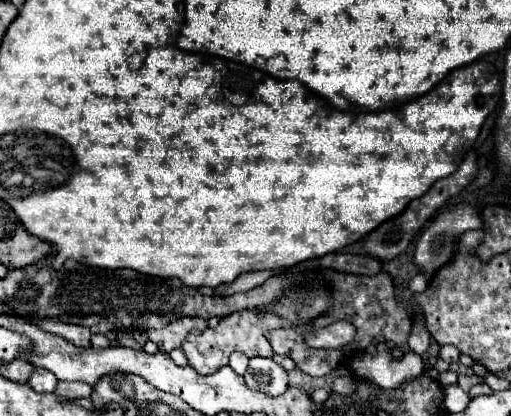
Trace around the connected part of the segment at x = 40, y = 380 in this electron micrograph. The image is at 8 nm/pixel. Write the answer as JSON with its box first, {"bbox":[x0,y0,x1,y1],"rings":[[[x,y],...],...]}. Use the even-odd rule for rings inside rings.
{"bbox":[29,368,59,394],"rings":[[[35,368],[33,376],[31,376],[31,380],[29,380],[29,386],[31,386],[31,388],[35,388],[35,390],[39,390],[39,392],[47,392],[47,394],[53,392],[57,384],[59,384],[59,380],[57,380],[51,372],[47,372],[47,370],[43,370],[43,368]]]}

